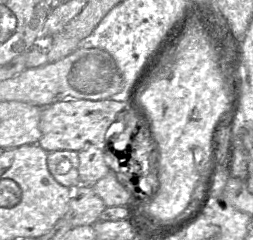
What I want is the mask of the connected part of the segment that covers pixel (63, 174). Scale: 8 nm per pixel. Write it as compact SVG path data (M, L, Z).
M59 150L47 153L47 167L58 183L69 188L81 184L78 172L79 152Z

